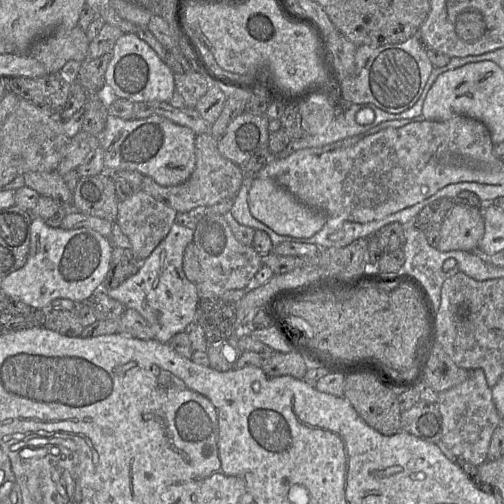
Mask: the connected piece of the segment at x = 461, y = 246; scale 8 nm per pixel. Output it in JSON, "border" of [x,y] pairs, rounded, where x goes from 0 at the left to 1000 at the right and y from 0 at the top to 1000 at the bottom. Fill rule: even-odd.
{"border":[[[956,401],[954,413],[940,413],[933,409],[923,409],[911,403],[905,403],[897,413],[889,429],[881,435],[873,446],[873,478],[869,482],[867,494],[877,500],[889,500],[897,496],[909,498],[944,498],[952,476],[960,464],[960,433],[956,427]]]}

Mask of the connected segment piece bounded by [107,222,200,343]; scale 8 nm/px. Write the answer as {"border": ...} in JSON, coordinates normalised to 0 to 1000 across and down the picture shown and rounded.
{"border":[[[345,440],[333,466],[302,498],[298,508],[284,522],[278,522],[274,540],[232,571],[212,577],[218,589],[240,599],[250,613],[274,617],[306,653],[306,673],[319,681],[333,681],[345,665],[367,657],[369,649],[387,637],[397,577],[387,562],[373,556],[363,536],[365,498],[369,488],[383,480],[383,466],[385,456]]]}

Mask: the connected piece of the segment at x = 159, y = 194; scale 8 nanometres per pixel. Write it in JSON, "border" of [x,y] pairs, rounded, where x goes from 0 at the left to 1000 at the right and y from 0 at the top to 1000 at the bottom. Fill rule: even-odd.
{"border":[[[417,264],[389,268],[389,331],[377,353],[349,369],[319,369],[300,351],[286,349],[282,377],[351,421],[373,421],[389,411],[413,411],[448,395],[466,395],[490,351],[476,329],[442,312],[433,298],[433,278]]]}

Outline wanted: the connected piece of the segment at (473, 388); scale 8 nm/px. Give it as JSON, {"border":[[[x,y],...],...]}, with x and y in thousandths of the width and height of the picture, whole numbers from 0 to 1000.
{"border":[[[952,730],[931,734],[931,750],[879,778],[869,778],[867,806],[877,827],[877,873],[909,907],[942,925],[966,913],[976,861],[994,827],[976,792],[960,736]]]}

